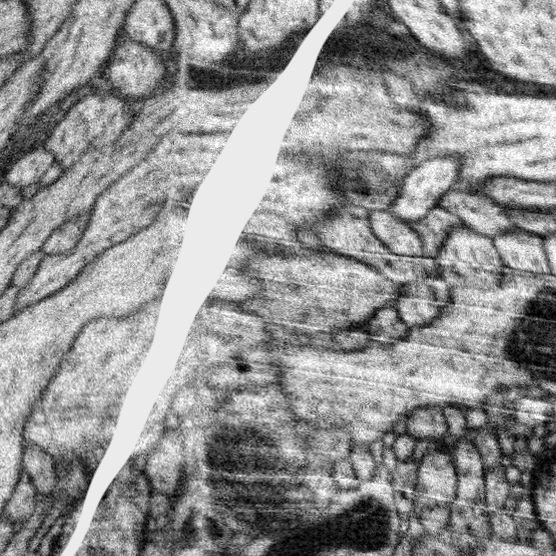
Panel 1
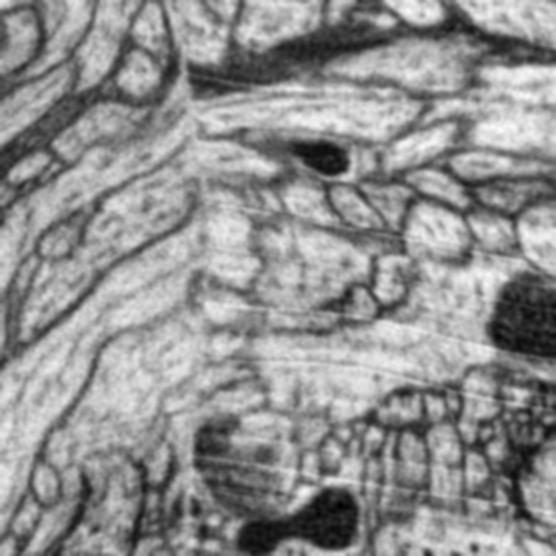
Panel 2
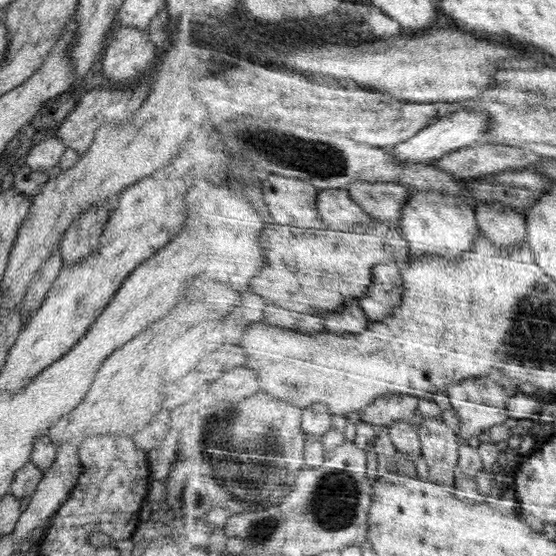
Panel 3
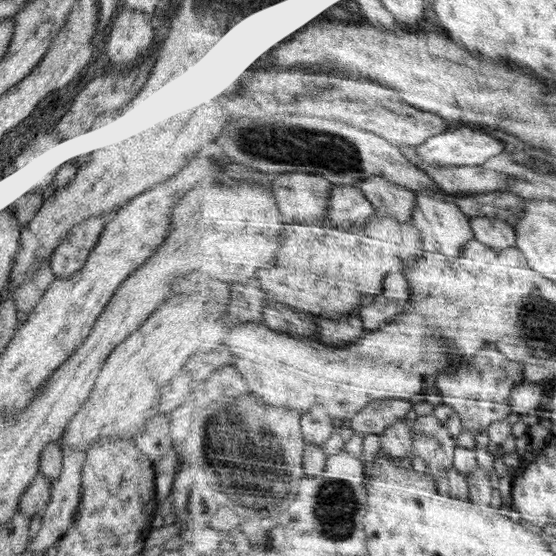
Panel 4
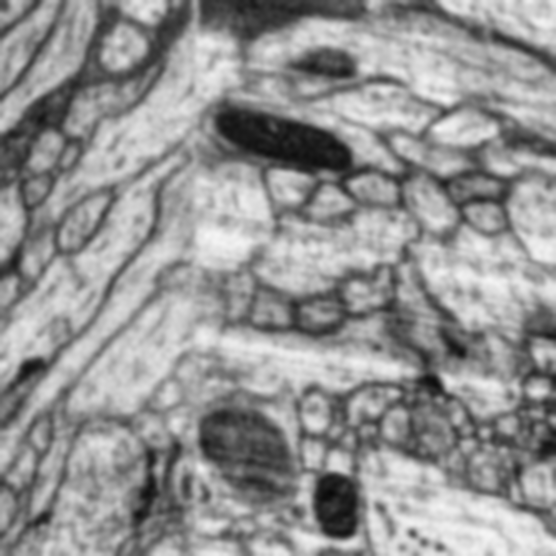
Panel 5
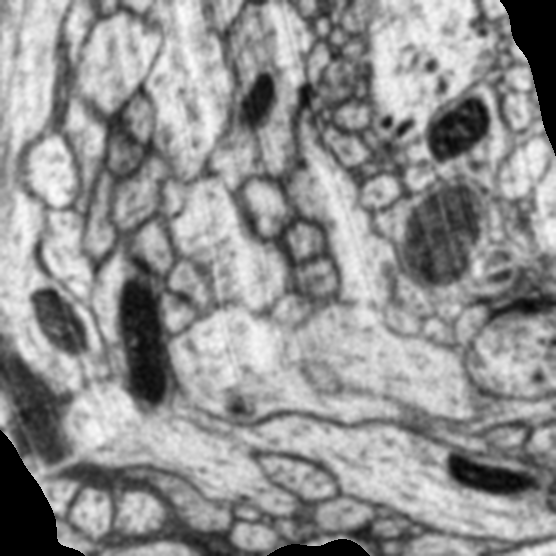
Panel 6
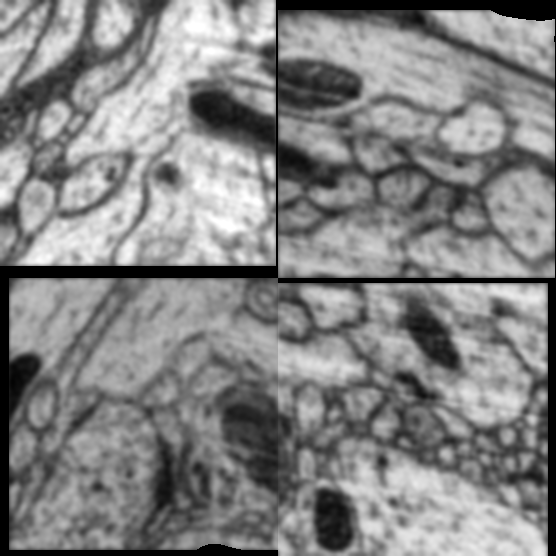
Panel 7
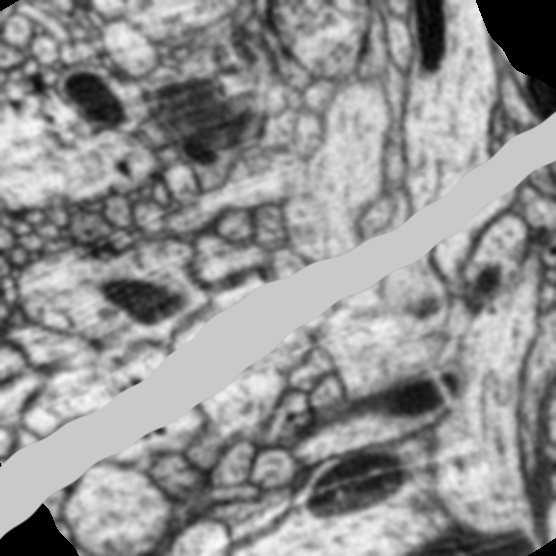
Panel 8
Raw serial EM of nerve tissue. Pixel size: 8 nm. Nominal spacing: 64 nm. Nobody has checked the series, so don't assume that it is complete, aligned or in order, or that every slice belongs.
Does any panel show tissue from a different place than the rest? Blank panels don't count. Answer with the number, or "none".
none

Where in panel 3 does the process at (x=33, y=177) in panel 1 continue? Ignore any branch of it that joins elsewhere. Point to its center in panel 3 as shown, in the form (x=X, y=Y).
(x=46, y=156)

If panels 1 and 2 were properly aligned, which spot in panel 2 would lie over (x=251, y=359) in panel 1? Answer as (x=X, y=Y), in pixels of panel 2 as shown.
(x=247, y=357)

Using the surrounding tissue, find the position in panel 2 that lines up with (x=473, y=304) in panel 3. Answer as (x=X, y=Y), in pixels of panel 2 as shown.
(x=468, y=291)

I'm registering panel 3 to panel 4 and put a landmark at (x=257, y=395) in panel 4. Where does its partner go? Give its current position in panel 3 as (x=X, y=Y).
(x=262, y=391)

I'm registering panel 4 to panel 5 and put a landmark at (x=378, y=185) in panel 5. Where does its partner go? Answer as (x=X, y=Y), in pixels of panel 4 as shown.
(x=386, y=188)

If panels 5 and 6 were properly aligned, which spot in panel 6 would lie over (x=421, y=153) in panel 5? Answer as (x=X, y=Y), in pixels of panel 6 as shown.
(x=103, y=209)

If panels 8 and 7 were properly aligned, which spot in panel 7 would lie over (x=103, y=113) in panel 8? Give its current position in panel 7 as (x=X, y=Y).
(x=337, y=508)

